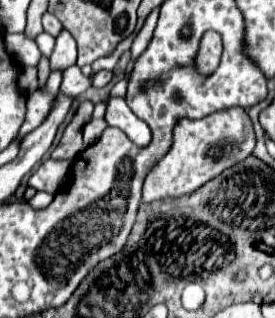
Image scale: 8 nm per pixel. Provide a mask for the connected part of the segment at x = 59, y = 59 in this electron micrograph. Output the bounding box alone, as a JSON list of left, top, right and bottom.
[49,29,77,69]

